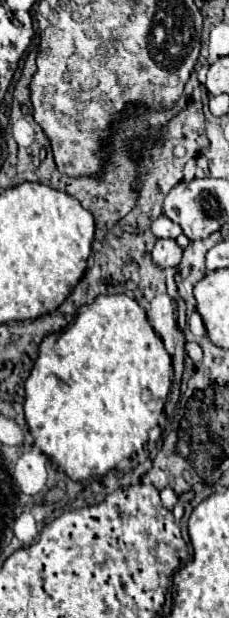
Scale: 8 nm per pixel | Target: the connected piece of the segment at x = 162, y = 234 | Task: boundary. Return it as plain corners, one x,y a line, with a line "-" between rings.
161,215
159,219
153,221
151,231
155,233
155,237
159,239
175,239
177,235
181,235
181,227
177,223
173,223
169,217

